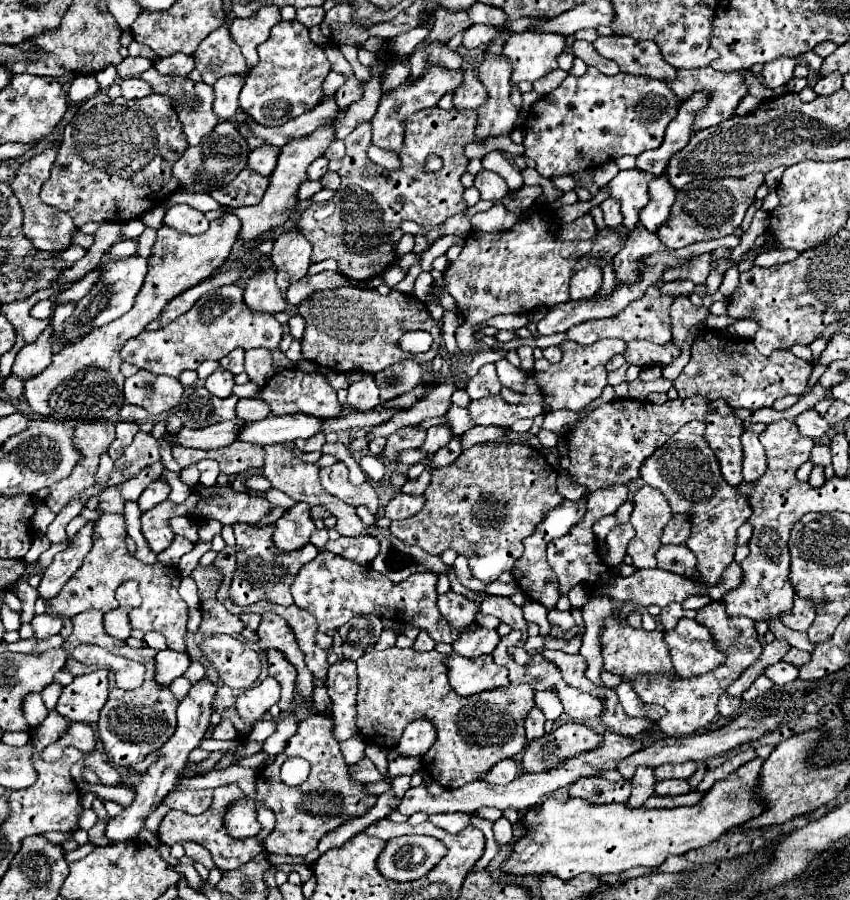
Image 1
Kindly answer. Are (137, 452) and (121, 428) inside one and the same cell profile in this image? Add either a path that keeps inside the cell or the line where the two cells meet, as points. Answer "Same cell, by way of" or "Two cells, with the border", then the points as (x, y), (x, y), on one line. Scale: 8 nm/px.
Two cells, with the border (113, 460), (118, 460), (122, 456), (122, 453), (124, 453), (124, 451), (130, 446), (130, 443), (132, 443), (134, 437), (139, 433), (139, 431)

